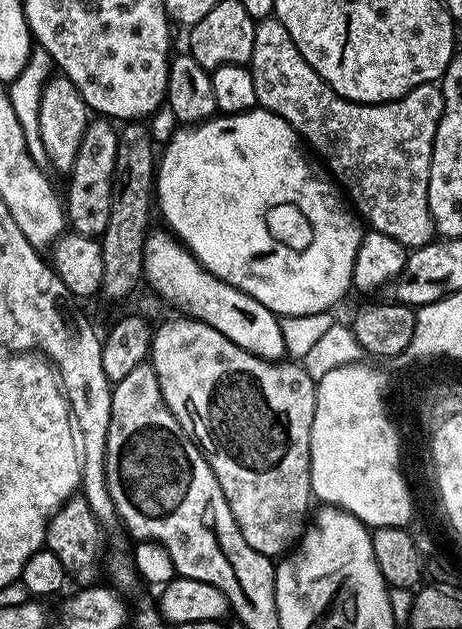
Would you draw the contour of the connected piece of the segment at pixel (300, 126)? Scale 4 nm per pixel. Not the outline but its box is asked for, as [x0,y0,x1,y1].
[249,18,443,250]

